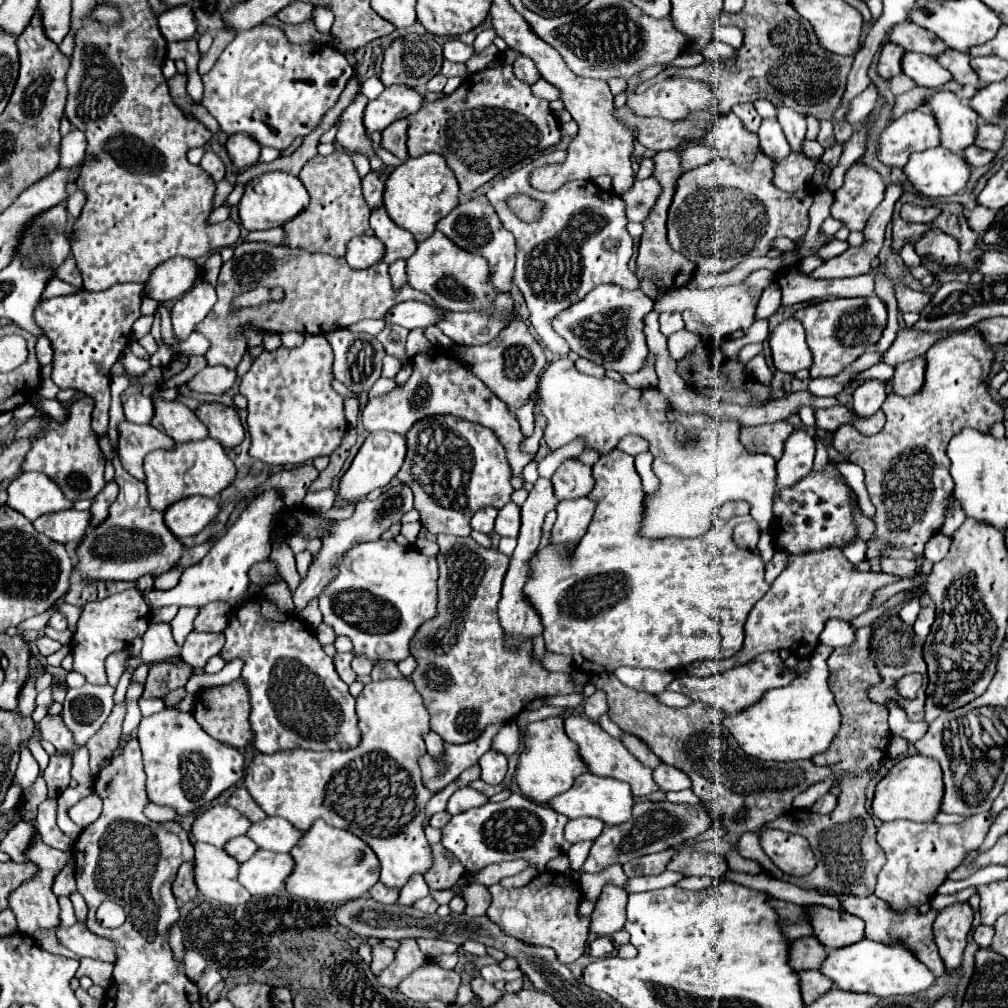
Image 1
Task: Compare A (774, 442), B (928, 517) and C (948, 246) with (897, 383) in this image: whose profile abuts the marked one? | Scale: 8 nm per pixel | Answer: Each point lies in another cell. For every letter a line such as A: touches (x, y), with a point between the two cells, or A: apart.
A: apart
B: touches (922, 385)
C: apart

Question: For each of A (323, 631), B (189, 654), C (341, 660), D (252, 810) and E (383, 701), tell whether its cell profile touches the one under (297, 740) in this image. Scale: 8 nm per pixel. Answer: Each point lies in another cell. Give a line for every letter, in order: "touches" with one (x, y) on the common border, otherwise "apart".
A: touches (316, 638)
B: touches (224, 643)
C: touches (338, 674)
D: apart
E: touches (325, 750)

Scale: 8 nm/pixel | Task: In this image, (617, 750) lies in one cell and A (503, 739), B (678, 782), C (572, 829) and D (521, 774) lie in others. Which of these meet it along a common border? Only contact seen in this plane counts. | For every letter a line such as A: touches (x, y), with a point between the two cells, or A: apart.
A: apart
B: touches (654, 781)
C: apart
D: touches (575, 745)

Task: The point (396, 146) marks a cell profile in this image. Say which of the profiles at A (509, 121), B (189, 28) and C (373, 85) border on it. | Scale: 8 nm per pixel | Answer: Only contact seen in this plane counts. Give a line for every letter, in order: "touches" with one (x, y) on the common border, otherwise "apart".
A: touches (406, 138)
B: apart
C: apart

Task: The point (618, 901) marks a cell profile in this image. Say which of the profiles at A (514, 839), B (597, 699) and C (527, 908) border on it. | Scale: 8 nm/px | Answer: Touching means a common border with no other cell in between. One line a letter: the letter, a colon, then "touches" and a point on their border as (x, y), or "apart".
A: apart
B: apart
C: touches (590, 925)

